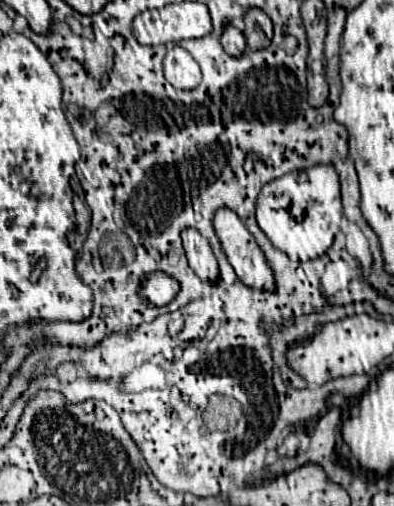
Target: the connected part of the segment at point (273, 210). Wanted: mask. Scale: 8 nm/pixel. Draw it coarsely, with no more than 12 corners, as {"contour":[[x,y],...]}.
{"contour":[[331,164],[289,172],[257,196],[259,228],[291,260],[339,232]]}

